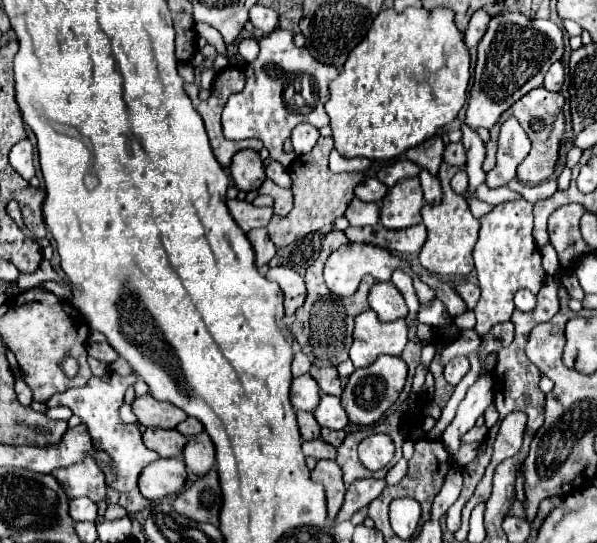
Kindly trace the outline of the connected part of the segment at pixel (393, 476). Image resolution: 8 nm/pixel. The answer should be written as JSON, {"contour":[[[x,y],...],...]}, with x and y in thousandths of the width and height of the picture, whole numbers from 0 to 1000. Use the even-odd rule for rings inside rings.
{"contour":[[[673,843],[652,869],[648,871],[645,882],[650,886],[650,893],[662,893],[672,886],[672,882],[680,875],[683,862],[683,849]]]}

